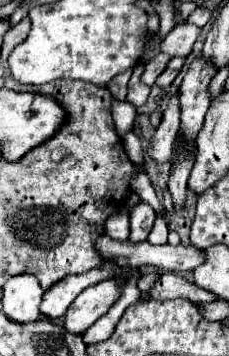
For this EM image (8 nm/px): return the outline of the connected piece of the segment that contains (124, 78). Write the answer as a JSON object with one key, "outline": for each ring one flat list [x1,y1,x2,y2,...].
{"outline":[[127,70,127,72,119,74,119,76,115,76,115,78,109,82,107,88,109,88,109,92,113,94,113,98,117,98,117,100,125,100,129,78,131,78,131,70]]}

